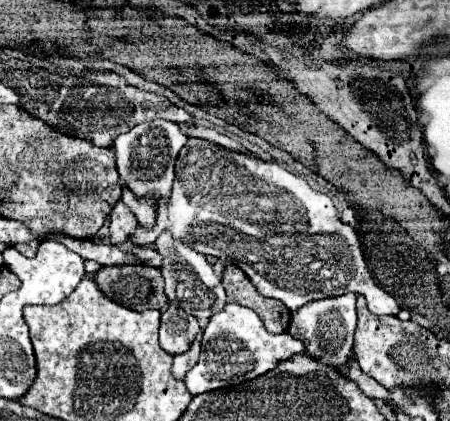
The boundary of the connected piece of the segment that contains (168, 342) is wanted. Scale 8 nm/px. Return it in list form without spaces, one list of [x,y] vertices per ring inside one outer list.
[[[170,304],[168,310],[162,312],[160,346],[170,354],[180,354],[194,342],[198,328],[198,320],[192,314]]]

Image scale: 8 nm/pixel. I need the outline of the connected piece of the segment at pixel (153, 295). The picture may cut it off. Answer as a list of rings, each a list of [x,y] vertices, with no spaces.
[[[134,264],[134,266],[102,266],[94,280],[110,300],[130,306],[132,310],[162,310],[168,306],[164,294],[164,278],[158,268]]]

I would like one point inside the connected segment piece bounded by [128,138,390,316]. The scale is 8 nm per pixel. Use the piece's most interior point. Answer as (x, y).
(269, 222)

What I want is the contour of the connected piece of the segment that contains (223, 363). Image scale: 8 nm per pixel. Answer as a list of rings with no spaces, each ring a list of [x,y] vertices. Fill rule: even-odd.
[[[228,304],[222,312],[214,314],[204,330],[204,338],[206,344],[202,346],[198,364],[194,364],[192,370],[186,372],[184,376],[186,388],[192,396],[252,380],[254,376],[260,376],[262,372],[274,368],[278,360],[290,358],[292,354],[304,352],[306,348],[304,342],[290,342],[290,334],[274,336],[266,332],[256,312],[250,308],[242,308],[238,304]]]

